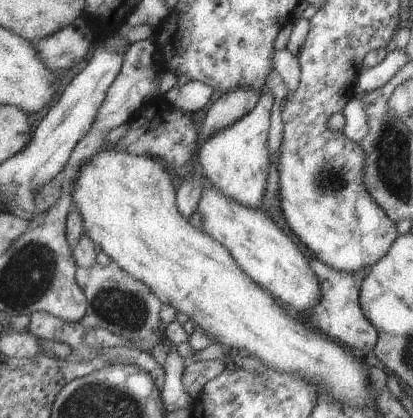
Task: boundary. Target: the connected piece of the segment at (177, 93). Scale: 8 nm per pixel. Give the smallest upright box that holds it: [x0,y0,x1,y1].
[165,79,212,113]

